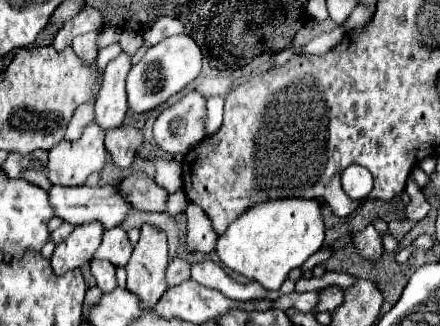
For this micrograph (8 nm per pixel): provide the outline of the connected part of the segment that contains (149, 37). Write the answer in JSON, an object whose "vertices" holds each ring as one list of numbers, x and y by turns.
{"vertices":[[160,16,150,24,150,28,142,34,142,38,144,38,144,44,150,48,150,46,158,44,162,38,174,36,174,34,182,34,182,32,184,32,184,26,182,26,180,20,174,20,174,18,168,18,168,16]]}

